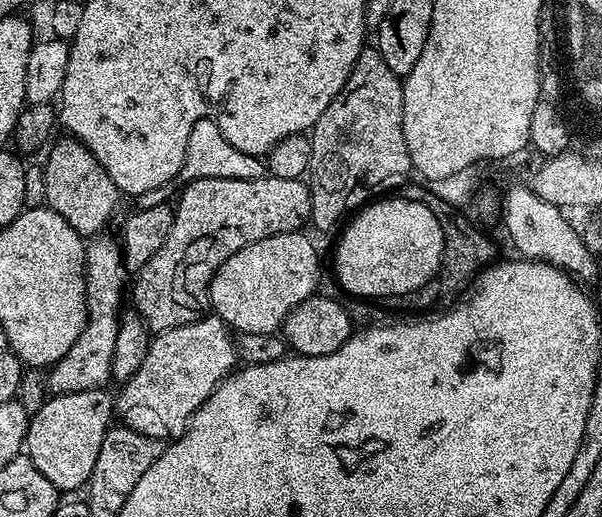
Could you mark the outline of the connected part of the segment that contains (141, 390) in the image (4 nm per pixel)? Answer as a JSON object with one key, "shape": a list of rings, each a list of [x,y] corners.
{"shape":[[[214,314],[201,317],[195,324],[170,328],[152,335],[145,362],[117,392],[117,416],[126,427],[160,442],[181,438],[193,414],[213,394],[213,390],[236,371],[232,329]]]}

